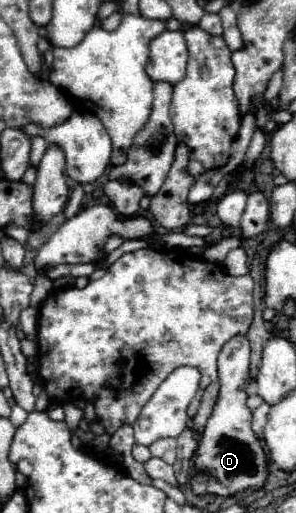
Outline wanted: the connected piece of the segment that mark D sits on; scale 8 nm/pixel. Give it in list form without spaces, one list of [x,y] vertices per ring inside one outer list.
[[[233,337],[223,345],[219,353],[219,397],[213,413],[199,437],[197,453],[193,459],[195,475],[191,477],[191,489],[195,495],[219,495],[231,497],[247,489],[263,489],[269,477],[269,457],[263,451],[261,439],[251,429],[251,409],[247,407],[247,383],[249,377],[249,341],[247,337]]]

